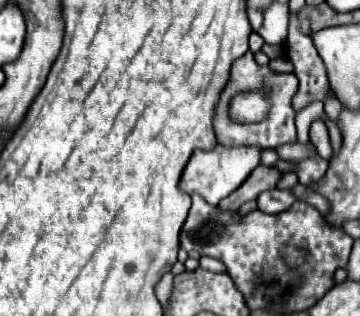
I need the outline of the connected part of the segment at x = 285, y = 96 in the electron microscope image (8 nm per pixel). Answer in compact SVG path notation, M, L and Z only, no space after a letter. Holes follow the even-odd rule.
M246 52L232 70L230 82L226 84L226 90L220 96L216 118L214 118L214 128L216 128L216 138L222 146L258 146L258 148L276 148L280 144L296 142L296 110L292 108L292 98L298 92L298 78L294 74L276 74L268 66L258 66L254 60L252 52ZM242 92L264 92L270 102L270 112L264 120L252 122L252 124L238 124L230 118L228 114L228 104L236 94Z

